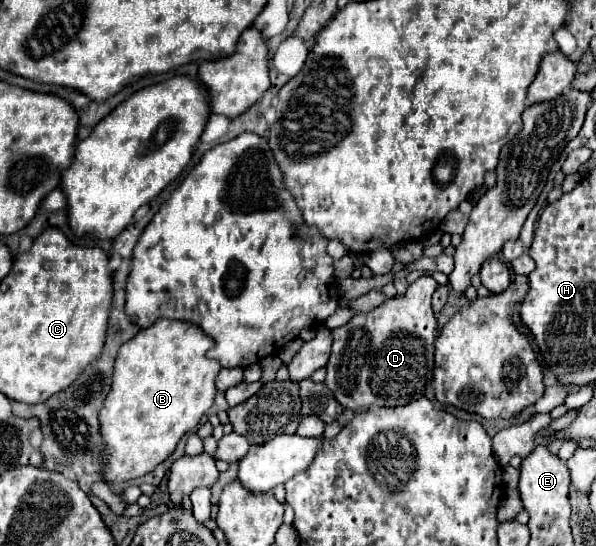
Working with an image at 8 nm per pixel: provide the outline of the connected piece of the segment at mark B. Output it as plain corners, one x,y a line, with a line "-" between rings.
159,318
153,326
141,330
135,338
131,338
119,348
111,394
107,394
99,410
99,424
103,432
103,462
105,462
103,476
107,482
119,484
151,472
169,454
173,454
181,436
193,430
199,424
201,416
213,406
213,398
217,394
215,378
221,366
219,362
213,362
211,358
205,356
211,346
213,340
207,338
207,334
199,332
199,326
189,322

